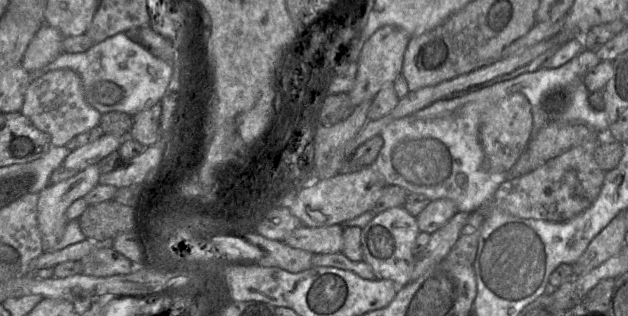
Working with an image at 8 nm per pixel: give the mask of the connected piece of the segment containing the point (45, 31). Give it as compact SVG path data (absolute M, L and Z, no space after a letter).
M43 24L26 49L21 66L27 72L44 68L62 53L63 39L58 29Z

